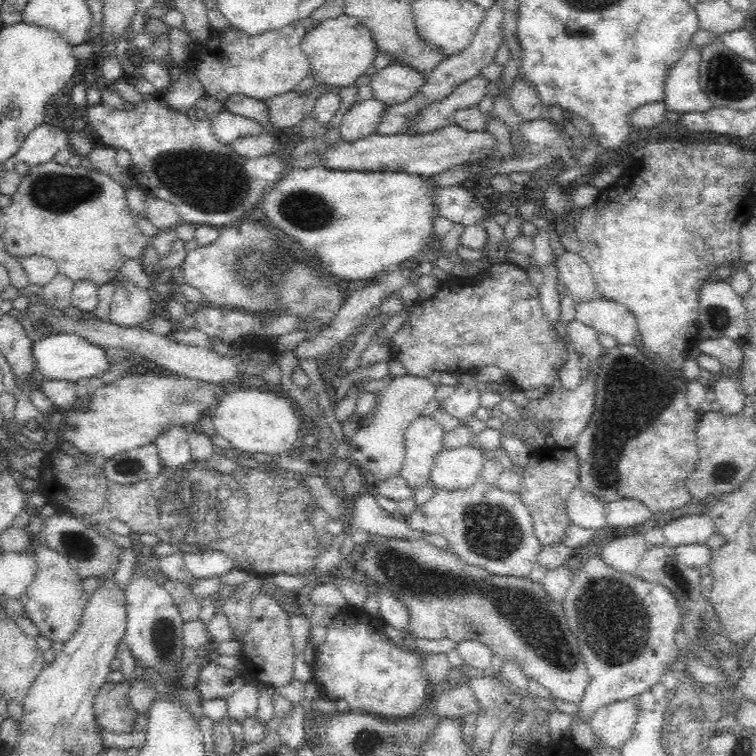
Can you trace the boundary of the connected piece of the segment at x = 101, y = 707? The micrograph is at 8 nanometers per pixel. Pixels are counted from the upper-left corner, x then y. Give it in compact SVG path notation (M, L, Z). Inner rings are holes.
M106 682L94 700L96 725L102 732L132 733L137 712L129 700L130 682Z

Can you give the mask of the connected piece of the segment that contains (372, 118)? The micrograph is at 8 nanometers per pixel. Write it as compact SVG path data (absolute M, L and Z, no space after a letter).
M374 98L359 100L348 110L340 123L339 135L346 142L354 142L356 139L377 132L387 105Z

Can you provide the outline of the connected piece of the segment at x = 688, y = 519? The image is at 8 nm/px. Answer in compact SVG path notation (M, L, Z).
M707 511L697 515L685 515L666 521L662 526L666 545L676 548L678 545L704 544L716 533L716 523Z

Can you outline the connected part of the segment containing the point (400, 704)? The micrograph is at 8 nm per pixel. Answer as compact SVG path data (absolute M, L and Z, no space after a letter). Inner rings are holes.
M344 608L340 614L335 614L333 619L326 621L326 639L321 646L312 647L309 659L312 668L310 681L322 695L322 698L340 702L344 700L350 710L358 711L359 714L372 715L374 717L400 717L406 718L414 715L422 709L426 702L427 679L423 674L422 654L409 650L396 648L386 634L380 618L370 616L356 608Z

